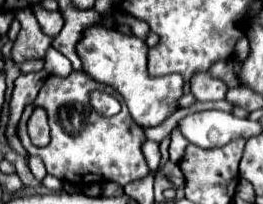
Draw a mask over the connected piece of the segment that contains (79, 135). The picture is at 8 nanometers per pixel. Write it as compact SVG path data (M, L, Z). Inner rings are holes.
M71 72L67 78L49 76L49 78L45 80L43 88L39 90L39 96L37 96L37 100L35 100L35 106L39 104L41 108L47 110L49 128L51 128L51 142L49 142L47 146L43 146L43 148L33 146L33 144L29 142L27 126L25 126L25 124L27 124L27 118L29 118L29 114L31 114L33 106L27 106L25 112L23 112L23 116L21 116L21 120L19 120L19 126L17 126L17 136L19 136L21 144L23 144L23 148L27 150L29 156L39 156L39 158L43 160L43 164L45 164L45 168L47 168L47 174L51 174L51 176L55 176L55 178L59 178L61 182L67 182L67 184L71 184L71 182L73 182L75 186L79 184L77 188L87 188L87 186L91 186L91 184L105 184L105 182L117 182L119 186L125 186L125 184L129 184L129 182L133 182L133 180L139 180L139 178L143 178L143 176L147 176L147 174L149 174L149 166L147 166L147 162L145 162L145 158L143 158L143 154L141 154L141 144L143 144L143 140L145 140L143 128L133 122L133 118L131 118L131 114L129 114L129 110L127 110L123 98L119 98L119 102L121 102L121 112L119 112L117 116L111 116L111 118L99 116L99 114L89 106L89 92L91 92L91 90L103 90L103 92L107 92L107 94L111 94L111 96L117 98L117 92L115 92L111 86L105 86L105 84L101 84L101 82L95 82L95 80L89 78L85 72ZM83 110L93 110L93 118L81 118Z

